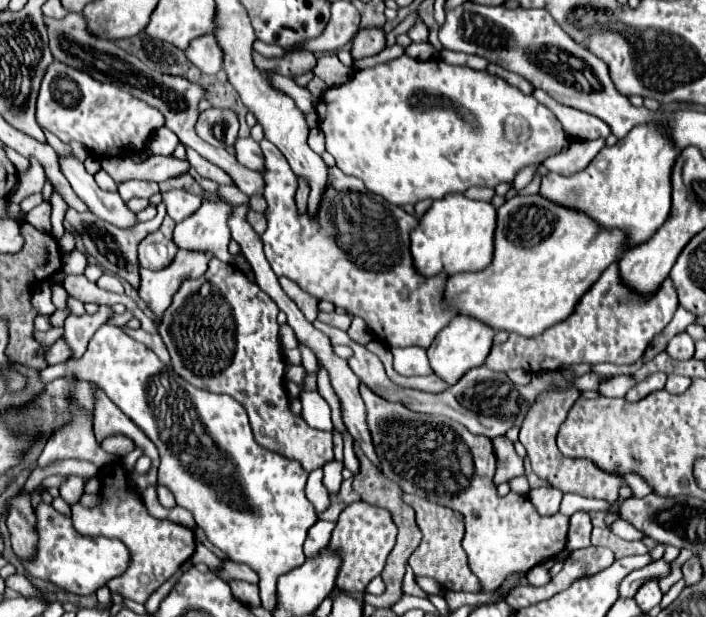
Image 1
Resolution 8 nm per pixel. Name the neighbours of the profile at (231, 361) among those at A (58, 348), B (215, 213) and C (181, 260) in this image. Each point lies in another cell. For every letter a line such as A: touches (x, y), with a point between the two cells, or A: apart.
A: apart
B: touches (222, 260)
C: touches (180, 285)

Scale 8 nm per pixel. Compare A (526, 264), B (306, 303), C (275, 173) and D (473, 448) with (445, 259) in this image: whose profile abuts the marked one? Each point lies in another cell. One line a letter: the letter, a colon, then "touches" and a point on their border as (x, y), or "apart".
A: touches (492, 251)
B: apart
C: touches (412, 259)
D: apart

